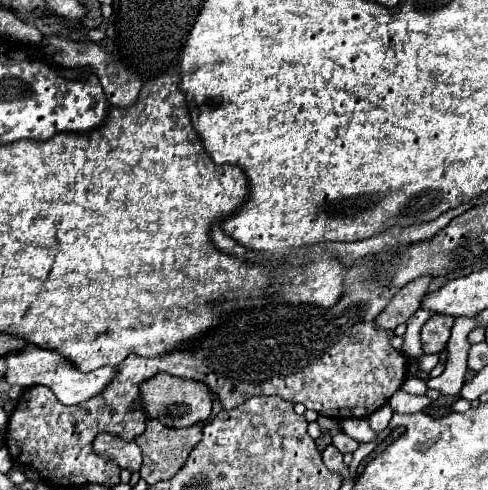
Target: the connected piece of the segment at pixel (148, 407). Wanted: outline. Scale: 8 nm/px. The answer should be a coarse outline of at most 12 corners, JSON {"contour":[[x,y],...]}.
{"contour":[[157,374],[139,384],[149,420],[185,428],[211,416],[203,382]]}

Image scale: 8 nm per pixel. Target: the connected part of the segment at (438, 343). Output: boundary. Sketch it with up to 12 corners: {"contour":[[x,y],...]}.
{"contour":[[435,314],[421,330],[421,350],[447,348],[453,320]]}

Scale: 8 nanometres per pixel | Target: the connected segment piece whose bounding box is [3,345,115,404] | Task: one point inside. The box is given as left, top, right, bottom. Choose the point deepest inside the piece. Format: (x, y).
(30, 366)

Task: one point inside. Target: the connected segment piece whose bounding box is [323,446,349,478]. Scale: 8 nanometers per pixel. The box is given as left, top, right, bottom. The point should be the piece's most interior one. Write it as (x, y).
(333, 459)

